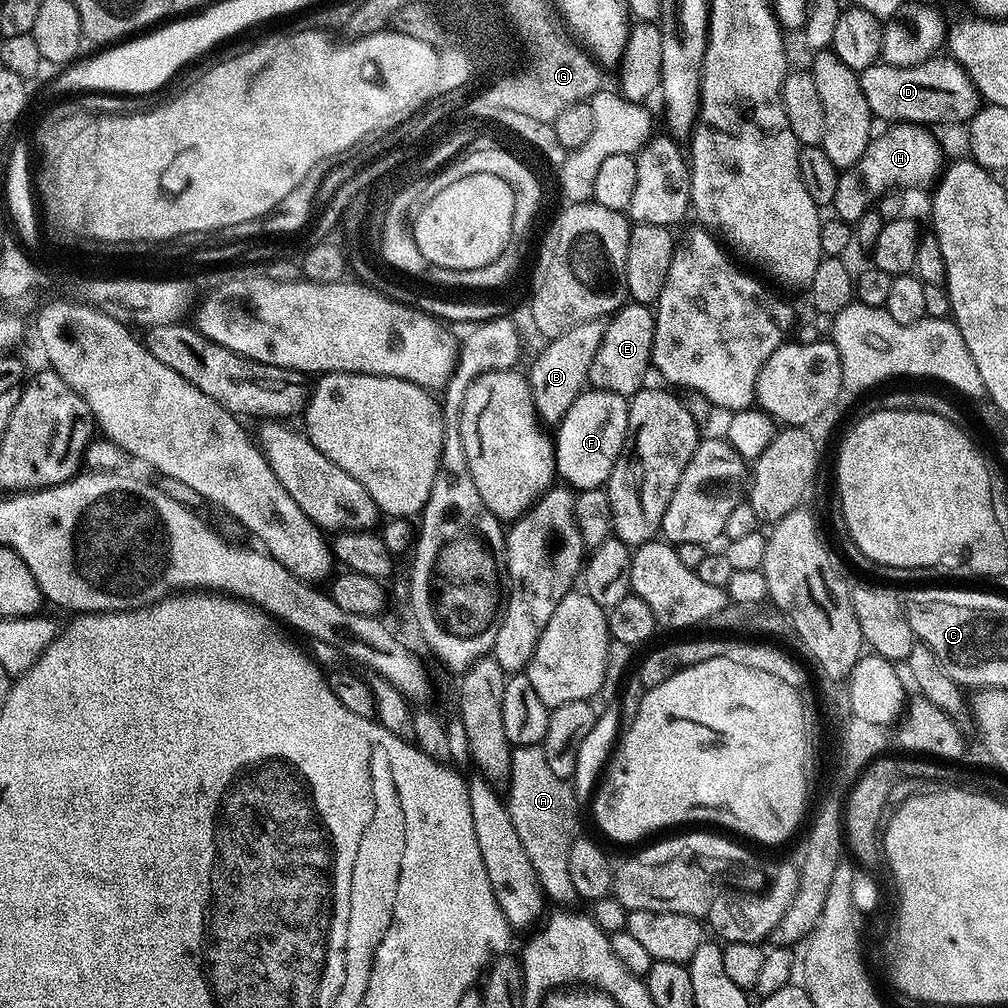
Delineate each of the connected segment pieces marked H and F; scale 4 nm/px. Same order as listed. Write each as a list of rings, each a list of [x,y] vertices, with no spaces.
[[[893,123],[885,127],[881,136],[877,135],[868,144],[866,154],[853,168],[841,171],[838,194],[834,194],[835,219],[844,220],[850,225],[859,222],[864,214],[877,203],[884,193],[891,193],[902,184],[916,188],[919,184],[931,185],[942,171],[940,164],[940,144],[931,136],[927,127],[918,124]]]
[[[589,387],[566,410],[566,418],[555,429],[556,471],[565,485],[576,490],[607,485],[628,436],[628,400],[602,388]]]

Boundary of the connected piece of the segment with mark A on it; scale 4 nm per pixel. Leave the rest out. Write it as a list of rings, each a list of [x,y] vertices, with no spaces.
[[[523,744],[517,745],[512,752],[511,758],[511,770],[508,775],[508,782],[510,782],[510,794],[508,793],[506,803],[510,810],[511,821],[514,822],[514,828],[518,830],[518,836],[522,840],[522,844],[526,849],[526,854],[530,857],[530,862],[534,865],[534,870],[538,874],[541,888],[544,889],[545,895],[552,901],[556,900],[555,903],[564,904],[568,902],[568,898],[572,898],[575,895],[573,890],[573,880],[570,878],[569,872],[569,860],[570,851],[573,849],[573,842],[578,839],[580,832],[578,832],[578,809],[580,804],[577,802],[573,790],[573,785],[562,778],[558,777],[558,774],[554,773],[554,770],[550,767],[550,762],[546,759],[545,750],[543,745],[540,744]]]

